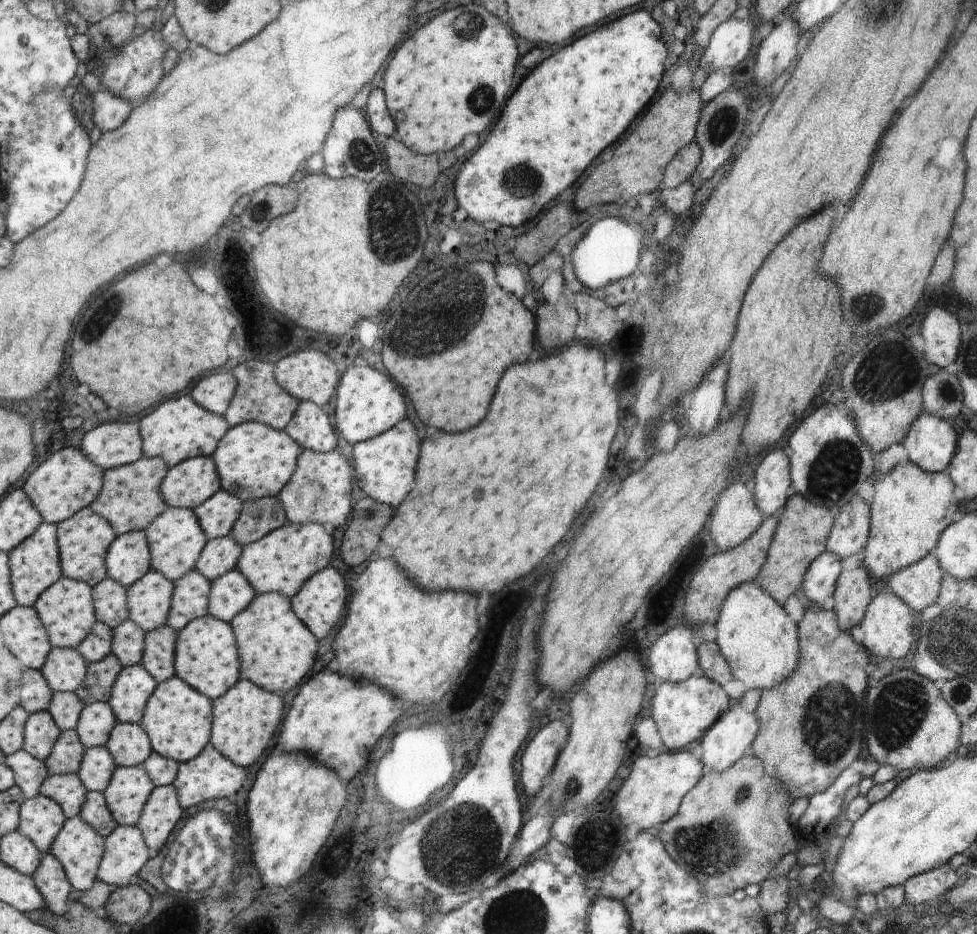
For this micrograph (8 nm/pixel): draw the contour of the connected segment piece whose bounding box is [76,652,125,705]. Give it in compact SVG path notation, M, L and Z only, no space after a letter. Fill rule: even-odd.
M115 652L104 660L90 663L88 679L76 693L87 705L97 702L110 703L114 687L124 669L121 658L118 658Z

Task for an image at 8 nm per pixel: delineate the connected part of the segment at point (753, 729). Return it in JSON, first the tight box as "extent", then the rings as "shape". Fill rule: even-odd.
{"extent":[701,704,761,772],"shape":[[[739,704],[734,705],[726,714],[723,714],[717,724],[710,729],[704,738],[701,738],[702,748],[701,762],[707,770],[726,772],[750,750],[756,736],[760,734],[761,724],[756,711],[745,711]],[[750,746],[750,748],[748,748]]]}

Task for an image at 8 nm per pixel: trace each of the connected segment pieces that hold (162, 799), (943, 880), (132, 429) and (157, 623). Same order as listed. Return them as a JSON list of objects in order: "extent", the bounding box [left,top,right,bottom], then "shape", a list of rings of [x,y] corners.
[{"extent":[138,784,182,851],"shape":[[[173,784],[166,785],[154,789],[138,827],[145,831],[149,847],[162,851],[162,846],[166,844],[172,828],[178,824],[180,818],[182,806],[177,787]]]},{"extent":[904,866,959,907],"shape":[[[941,866],[910,877],[904,884],[907,905],[920,907],[936,902],[959,881],[957,872]]]},{"extent":[82,422,145,470],"shape":[[[110,422],[84,436],[82,449],[105,470],[138,462],[145,456],[141,423]]]},{"extent":[129,569,176,632],"shape":[[[152,569],[140,582],[129,587],[131,618],[146,632],[154,632],[168,622],[176,583]]]}]

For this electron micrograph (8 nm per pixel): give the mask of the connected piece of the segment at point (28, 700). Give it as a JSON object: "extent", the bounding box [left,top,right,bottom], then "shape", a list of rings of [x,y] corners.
{"extent":[22,669,55,714],"shape":[[[26,669],[23,681],[22,706],[31,714],[50,711],[55,691],[43,670]]]}

